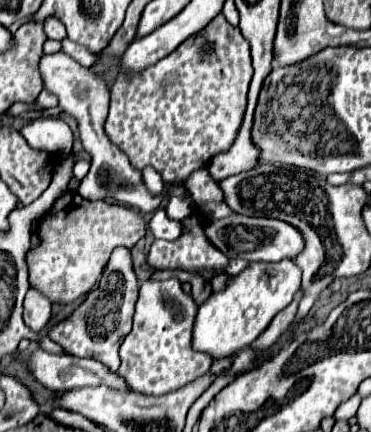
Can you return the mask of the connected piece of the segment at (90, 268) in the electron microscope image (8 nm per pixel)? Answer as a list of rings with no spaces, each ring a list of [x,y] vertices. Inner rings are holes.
[[[68,191],[40,219],[40,235],[42,235],[42,243],[36,249],[28,251],[28,255],[26,255],[30,283],[32,283],[32,287],[40,289],[52,303],[72,303],[96,285],[96,281],[102,273],[102,267],[106,265],[106,261],[110,259],[110,255],[116,247],[132,249],[146,235],[146,221],[138,211],[124,207],[124,205],[116,205],[116,203],[90,201],[90,207],[88,207],[88,203],[84,203],[84,199],[78,193],[72,195]]]

